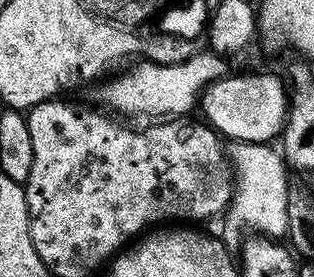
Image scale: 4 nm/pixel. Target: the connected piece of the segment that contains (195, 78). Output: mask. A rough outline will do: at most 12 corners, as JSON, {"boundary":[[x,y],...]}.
{"boundary":[[207,48],[173,64],[140,61],[108,102],[179,118],[227,68]]}

